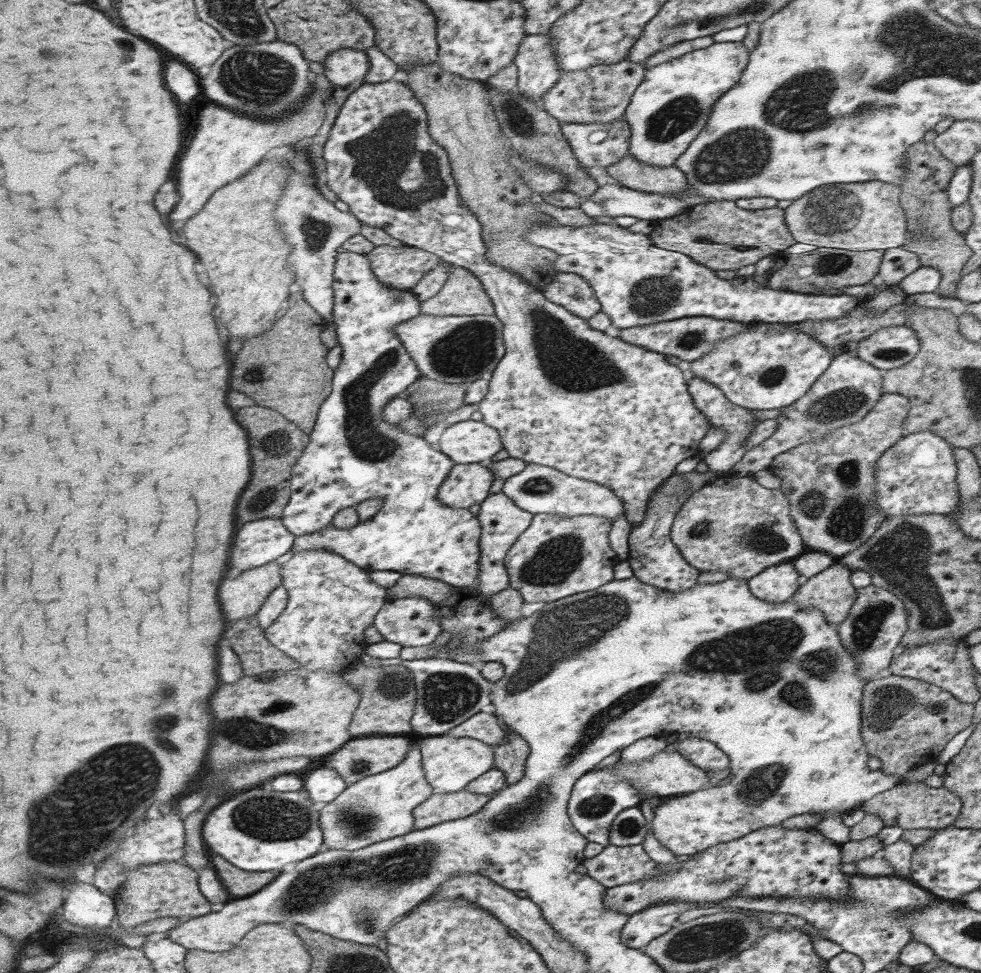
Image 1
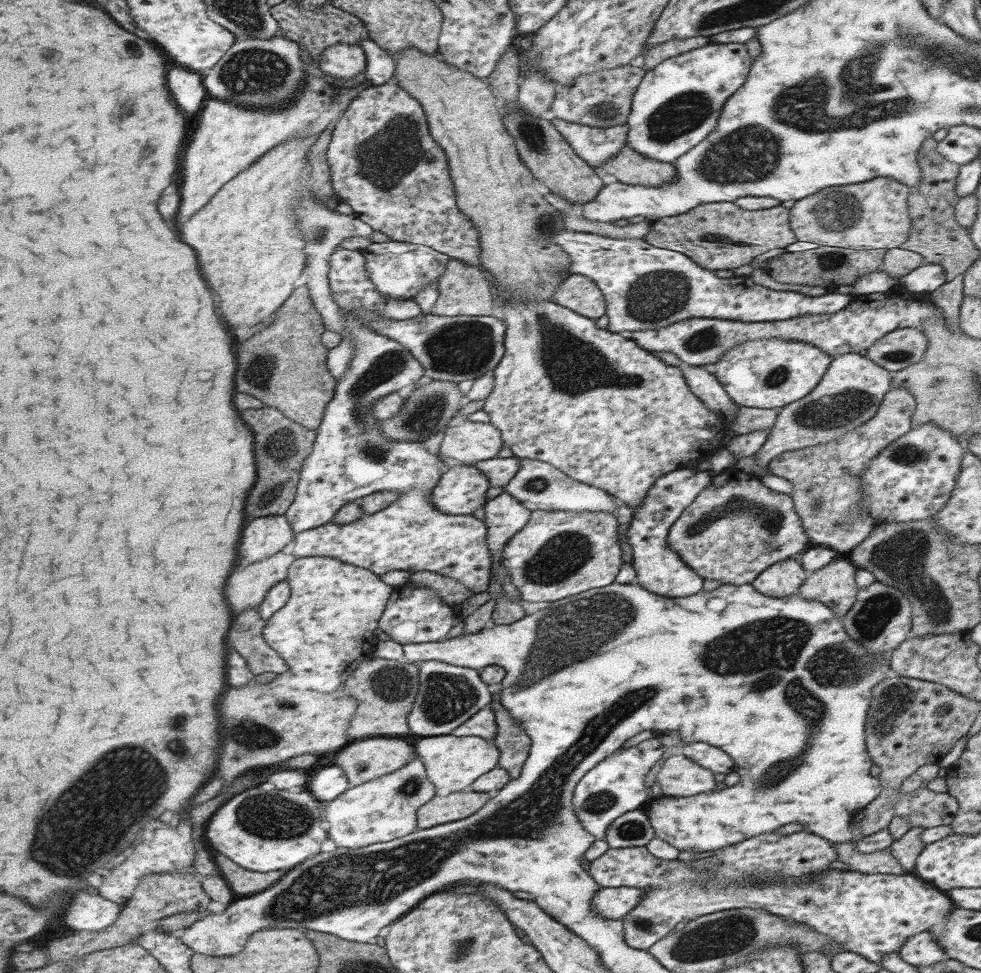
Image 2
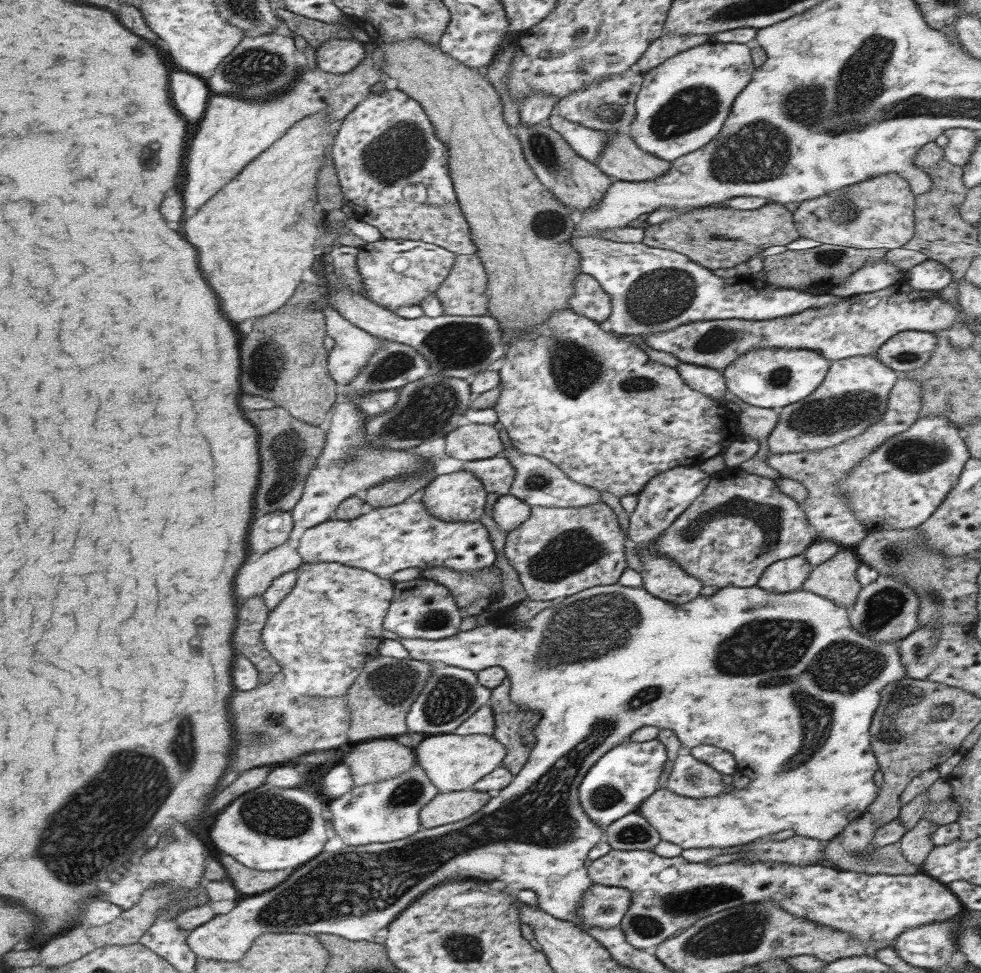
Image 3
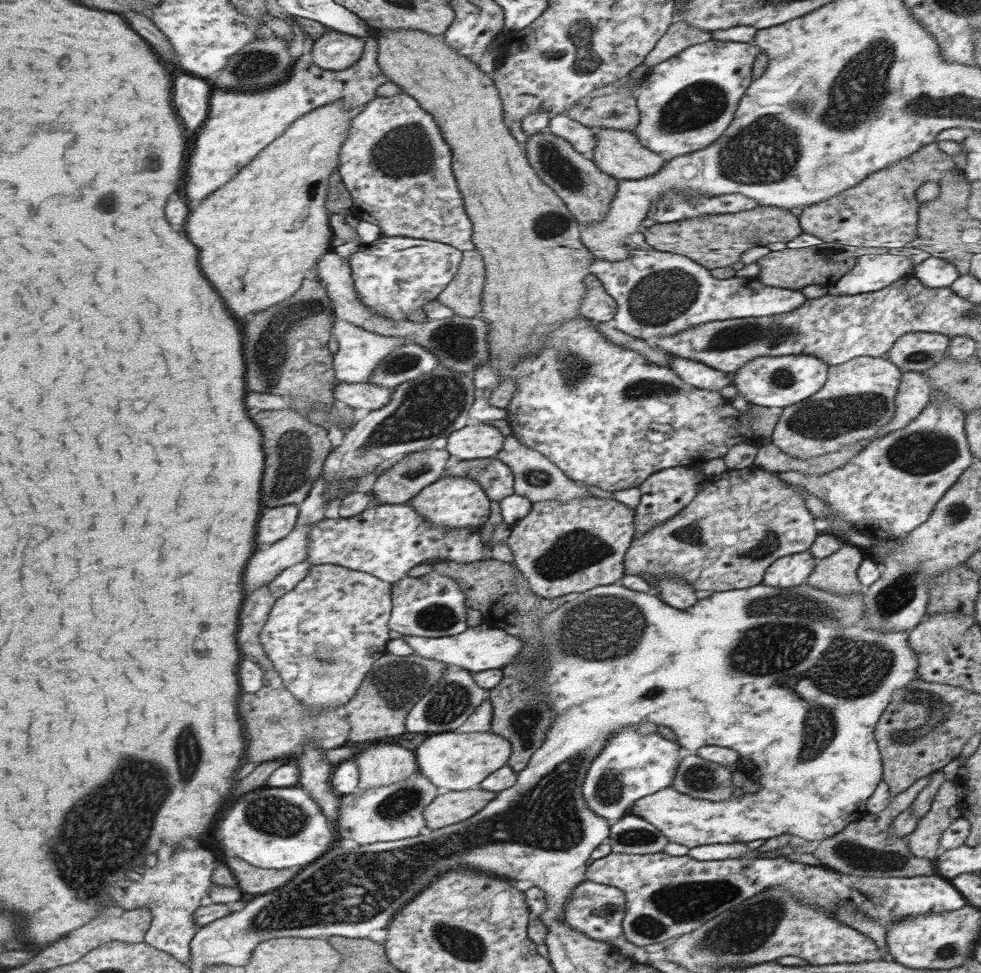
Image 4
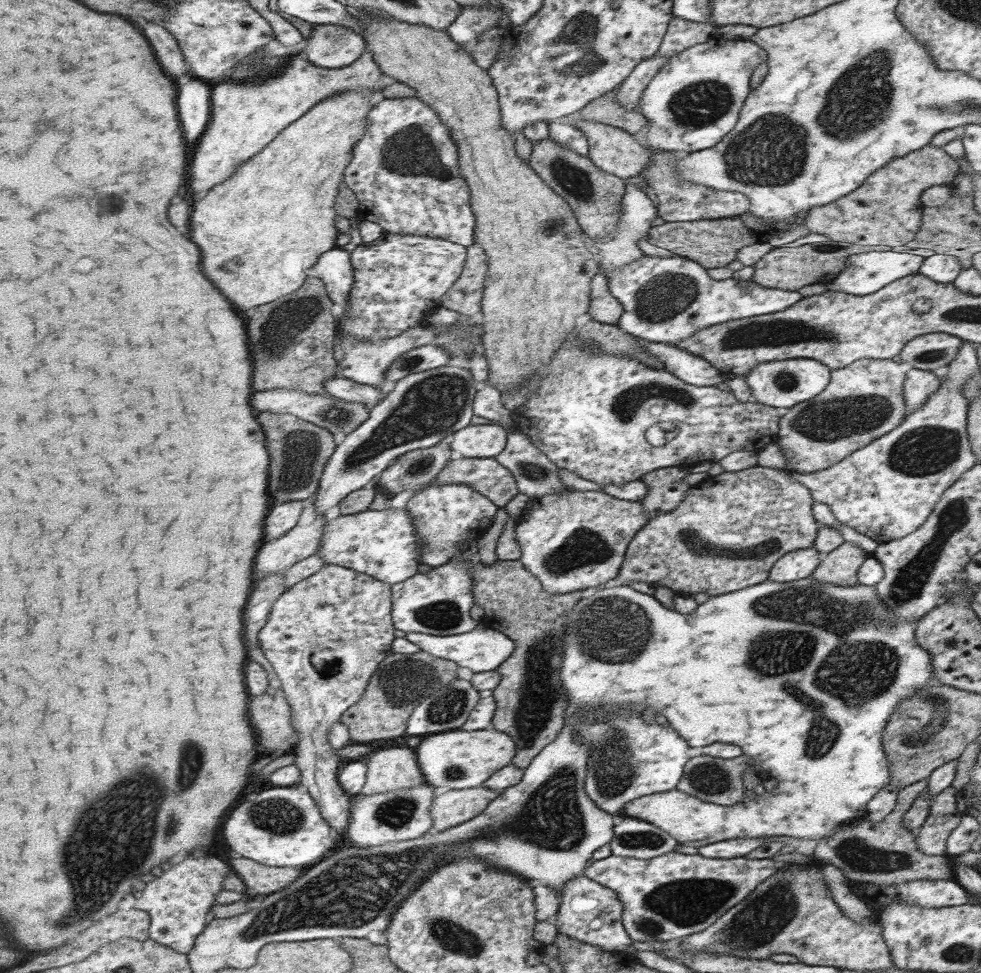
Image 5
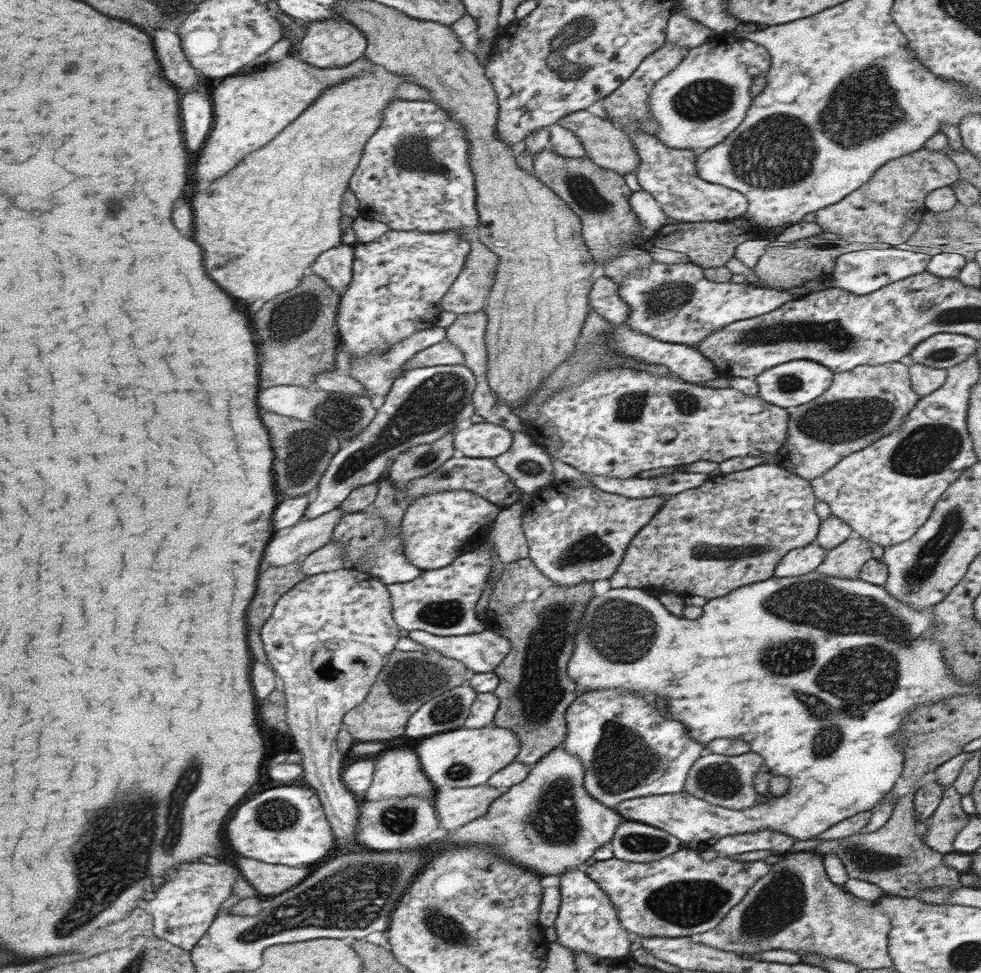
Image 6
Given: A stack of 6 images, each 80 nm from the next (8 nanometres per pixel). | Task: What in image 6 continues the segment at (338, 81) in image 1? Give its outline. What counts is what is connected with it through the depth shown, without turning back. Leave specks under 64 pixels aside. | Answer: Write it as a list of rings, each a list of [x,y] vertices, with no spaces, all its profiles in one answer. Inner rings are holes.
[[[330,18],[307,24],[307,31],[299,42],[300,58],[317,68],[345,67],[366,54],[368,38],[365,33],[346,19]]]

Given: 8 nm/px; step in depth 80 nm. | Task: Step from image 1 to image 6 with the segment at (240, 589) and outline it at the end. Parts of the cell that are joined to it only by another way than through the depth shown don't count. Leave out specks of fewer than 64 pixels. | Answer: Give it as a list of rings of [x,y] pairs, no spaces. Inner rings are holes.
[[[339,507],[317,518],[306,521],[301,520],[288,529],[278,530],[276,537],[271,542],[271,546],[269,546],[269,554],[265,554],[265,570],[271,568],[271,566],[287,566],[288,564],[296,563],[303,558],[313,555],[317,550],[324,548],[332,540],[333,533],[345,514],[347,512]]]

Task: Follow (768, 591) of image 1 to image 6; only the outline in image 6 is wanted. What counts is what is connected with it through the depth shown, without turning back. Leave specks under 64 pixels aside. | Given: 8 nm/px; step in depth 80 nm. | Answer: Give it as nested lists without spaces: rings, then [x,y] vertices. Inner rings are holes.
[[[817,544],[791,550],[781,558],[781,562],[775,568],[775,576],[777,578],[794,577],[815,571],[817,566],[824,561],[827,552],[828,550],[823,550]]]

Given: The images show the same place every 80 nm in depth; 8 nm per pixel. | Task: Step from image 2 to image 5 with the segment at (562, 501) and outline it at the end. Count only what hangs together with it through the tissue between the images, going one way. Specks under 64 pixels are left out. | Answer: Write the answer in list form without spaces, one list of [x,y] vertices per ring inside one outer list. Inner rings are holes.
[[[514,428],[509,432],[508,445],[495,460],[506,468],[513,476],[517,492],[528,496],[530,499],[544,497],[546,494],[561,494],[570,490],[561,484],[558,479],[558,467],[549,460],[543,451],[533,446],[531,440],[519,434]]]

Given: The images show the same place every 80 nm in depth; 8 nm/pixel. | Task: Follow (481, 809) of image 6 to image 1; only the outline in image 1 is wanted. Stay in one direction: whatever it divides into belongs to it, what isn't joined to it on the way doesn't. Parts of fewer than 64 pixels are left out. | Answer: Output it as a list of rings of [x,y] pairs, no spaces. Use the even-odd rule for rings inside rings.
[[[434,794],[415,810],[416,829],[423,830],[442,822],[463,818],[478,812],[490,799],[490,794]]]

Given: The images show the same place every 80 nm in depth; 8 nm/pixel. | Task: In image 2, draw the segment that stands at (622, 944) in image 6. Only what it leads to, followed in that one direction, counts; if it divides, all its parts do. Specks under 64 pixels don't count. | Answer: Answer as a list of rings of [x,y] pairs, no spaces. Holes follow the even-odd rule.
[[[600,887],[593,894],[592,910],[601,918],[622,918],[641,902],[644,890],[635,887]]]

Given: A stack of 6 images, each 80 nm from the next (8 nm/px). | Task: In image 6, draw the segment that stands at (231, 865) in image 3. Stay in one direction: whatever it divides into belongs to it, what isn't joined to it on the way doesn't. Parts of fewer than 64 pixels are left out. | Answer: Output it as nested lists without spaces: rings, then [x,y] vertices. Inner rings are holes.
[[[241,858],[239,868],[243,876],[257,888],[259,896],[265,898],[287,893],[311,874],[309,868],[277,866],[277,864],[259,862],[253,858]]]

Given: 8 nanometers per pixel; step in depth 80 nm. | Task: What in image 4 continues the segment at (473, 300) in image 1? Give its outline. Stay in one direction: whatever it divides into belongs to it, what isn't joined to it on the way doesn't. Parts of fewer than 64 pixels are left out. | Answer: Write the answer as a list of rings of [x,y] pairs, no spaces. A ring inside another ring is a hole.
[[[473,248],[462,252],[458,272],[438,298],[441,304],[461,317],[477,317],[483,308],[484,261]]]

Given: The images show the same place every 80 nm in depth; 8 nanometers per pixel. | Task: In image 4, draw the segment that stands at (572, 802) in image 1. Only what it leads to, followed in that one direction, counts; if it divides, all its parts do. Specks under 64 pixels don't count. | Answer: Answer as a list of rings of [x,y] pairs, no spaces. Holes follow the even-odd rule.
[[[637,725],[620,728],[610,736],[589,765],[582,785],[586,803],[599,818],[604,818],[609,825],[615,824],[630,813],[637,800],[670,786],[681,759],[680,752],[680,744],[676,740],[667,740],[657,731],[641,735]]]

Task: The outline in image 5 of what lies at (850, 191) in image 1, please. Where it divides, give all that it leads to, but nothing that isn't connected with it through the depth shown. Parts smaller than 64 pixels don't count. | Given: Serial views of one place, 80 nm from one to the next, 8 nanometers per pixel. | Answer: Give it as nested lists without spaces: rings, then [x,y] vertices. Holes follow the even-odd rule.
[[[927,144],[889,161],[865,179],[859,188],[844,197],[828,205],[807,210],[801,223],[810,232],[823,234],[830,244],[843,245],[847,242],[861,246],[904,245],[914,239],[921,225],[920,194],[925,189],[939,188],[940,185],[949,186],[958,173],[955,158],[949,156],[941,147]]]

